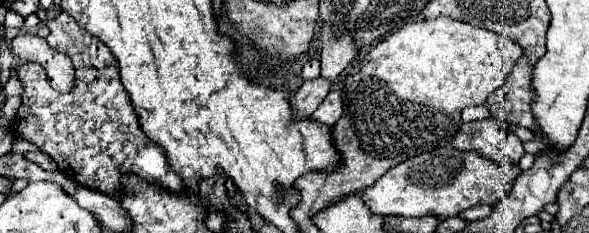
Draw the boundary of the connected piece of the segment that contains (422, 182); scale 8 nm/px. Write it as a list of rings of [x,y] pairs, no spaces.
[[[440,147],[430,153],[416,155],[396,167],[388,169],[376,183],[360,191],[362,201],[374,215],[400,215],[400,217],[456,217],[476,205],[498,205],[512,189],[520,169],[484,161],[478,153],[462,153],[452,147]]]

